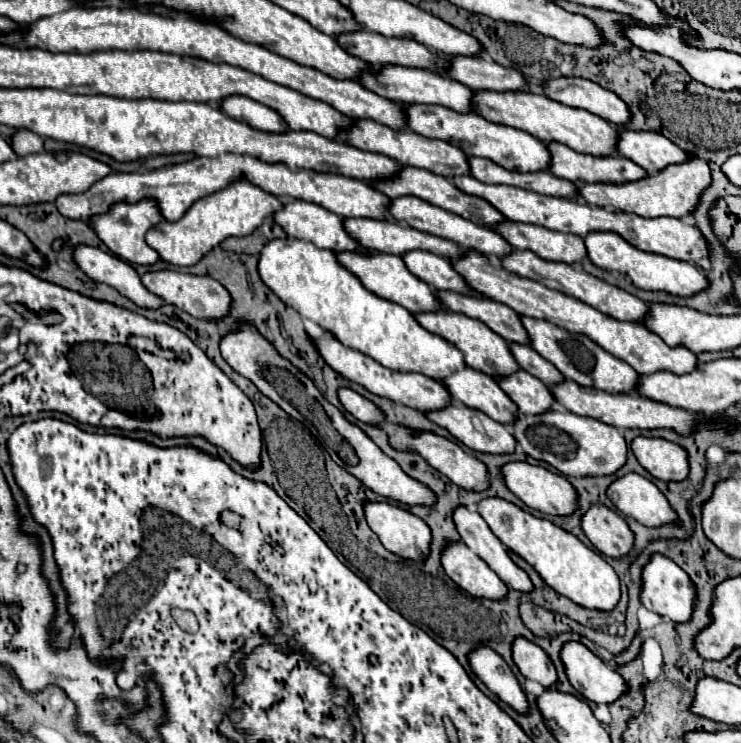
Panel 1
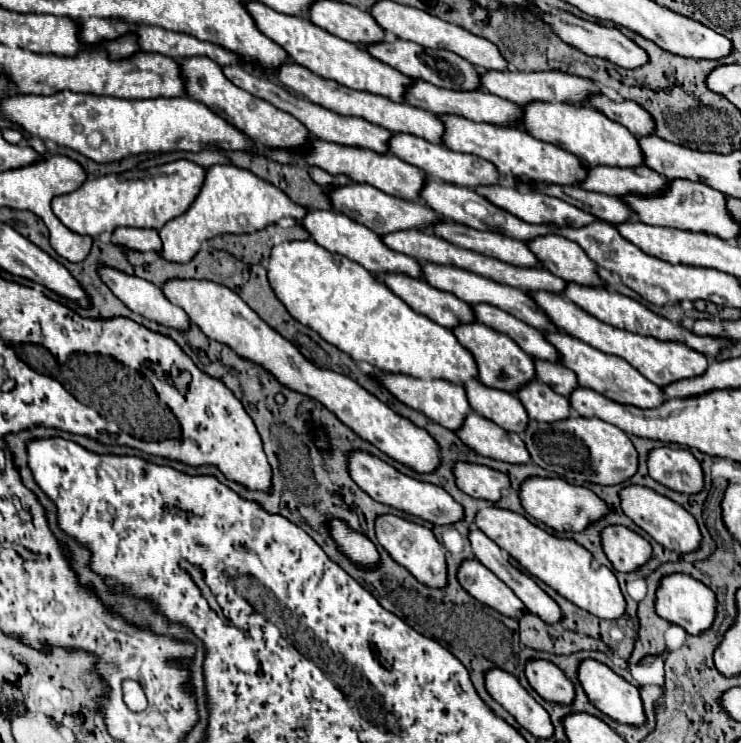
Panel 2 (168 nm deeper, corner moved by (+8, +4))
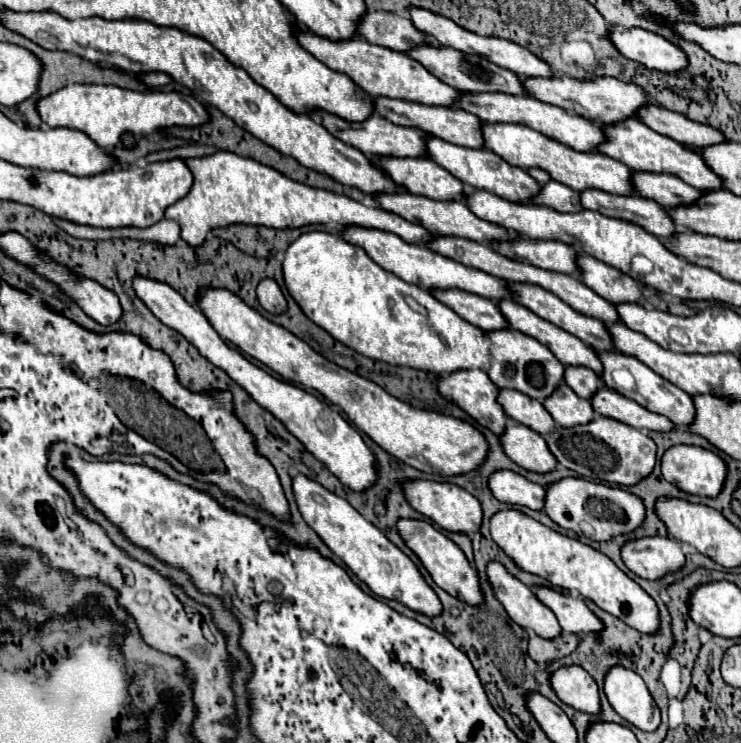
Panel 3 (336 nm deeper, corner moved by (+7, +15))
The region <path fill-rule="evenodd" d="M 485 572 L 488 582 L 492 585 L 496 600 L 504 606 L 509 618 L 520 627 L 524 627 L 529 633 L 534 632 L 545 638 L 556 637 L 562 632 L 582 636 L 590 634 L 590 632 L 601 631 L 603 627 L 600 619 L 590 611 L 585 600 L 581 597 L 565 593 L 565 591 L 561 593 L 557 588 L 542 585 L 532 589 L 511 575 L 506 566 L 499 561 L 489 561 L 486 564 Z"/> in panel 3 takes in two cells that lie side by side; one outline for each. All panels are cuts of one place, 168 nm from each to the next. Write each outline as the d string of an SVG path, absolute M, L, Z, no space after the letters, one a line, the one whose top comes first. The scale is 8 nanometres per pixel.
M489 561L488 564L486 564L485 572L488 577L488 582L492 585L496 600L504 606L509 618L511 618L514 623L520 627L524 627L527 632L534 632L536 635L540 635L540 637L553 638L562 634L562 628L560 624L558 624L554 613L535 597L532 588L522 583L522 581L519 581L519 579L516 579L514 575L511 575L503 563L499 563L499 561Z
M534 587L533 593L544 606L548 607L554 616L562 632L587 635L590 632L601 631L602 623L587 607L583 598L572 593L561 593L553 587Z

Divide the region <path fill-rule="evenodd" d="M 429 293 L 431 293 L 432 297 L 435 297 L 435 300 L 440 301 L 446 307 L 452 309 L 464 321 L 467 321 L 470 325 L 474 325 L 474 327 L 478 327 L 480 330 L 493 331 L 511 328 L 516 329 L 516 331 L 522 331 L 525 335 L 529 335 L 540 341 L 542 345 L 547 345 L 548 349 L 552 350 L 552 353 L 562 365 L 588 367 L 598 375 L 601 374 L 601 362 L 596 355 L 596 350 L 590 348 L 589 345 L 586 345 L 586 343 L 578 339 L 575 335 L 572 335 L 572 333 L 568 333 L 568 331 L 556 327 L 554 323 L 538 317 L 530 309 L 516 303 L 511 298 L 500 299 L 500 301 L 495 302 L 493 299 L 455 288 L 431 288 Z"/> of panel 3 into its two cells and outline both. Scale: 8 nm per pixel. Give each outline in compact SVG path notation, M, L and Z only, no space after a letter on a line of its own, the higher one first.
M431 288L429 293L435 297L435 300L440 301L464 321L480 330L493 331L509 328L507 319L493 299L455 288Z
M511 298L500 299L497 304L498 309L500 309L502 315L507 319L509 328L522 331L525 335L529 335L540 341L542 345L547 345L548 349L552 350L552 353L562 365L588 367L598 375L601 374L601 362L596 355L596 350L590 348L589 345L586 345L581 339L578 339L578 337L572 335L572 333L568 333L568 331L564 331L564 329L560 329L560 327L556 327L554 323L550 323L550 321L538 317L538 315L532 313L530 309L516 303L516 301L513 301Z

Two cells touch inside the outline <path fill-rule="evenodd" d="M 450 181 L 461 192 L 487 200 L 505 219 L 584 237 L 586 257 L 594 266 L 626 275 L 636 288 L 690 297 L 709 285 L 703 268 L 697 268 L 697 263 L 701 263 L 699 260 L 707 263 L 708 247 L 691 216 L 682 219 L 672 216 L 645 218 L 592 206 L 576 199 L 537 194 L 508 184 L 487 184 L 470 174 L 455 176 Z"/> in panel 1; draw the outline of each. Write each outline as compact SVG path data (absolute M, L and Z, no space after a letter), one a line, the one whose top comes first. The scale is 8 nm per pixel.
M470 174L455 176L450 178L450 181L461 192L487 200L491 206L494 206L499 213L505 216L505 219L514 220L514 222L544 226L549 230L575 234L581 237L585 237L586 234L593 231L615 232L615 234L624 238L628 244L645 252L692 263L701 263L699 260L707 263L709 259L705 239L702 232L695 228L691 216L682 217L682 219L676 219L672 216L645 218L633 213L592 206L592 204L576 199L537 194L537 192L517 188L517 186L509 186L508 184L487 184L486 182L480 182Z
M589 232L584 237L584 243L587 251L586 257L594 266L626 275L633 281L636 288L648 291L666 291L670 295L690 297L709 285L703 268L700 267L700 270L697 268L699 264L639 250L628 244L615 232Z

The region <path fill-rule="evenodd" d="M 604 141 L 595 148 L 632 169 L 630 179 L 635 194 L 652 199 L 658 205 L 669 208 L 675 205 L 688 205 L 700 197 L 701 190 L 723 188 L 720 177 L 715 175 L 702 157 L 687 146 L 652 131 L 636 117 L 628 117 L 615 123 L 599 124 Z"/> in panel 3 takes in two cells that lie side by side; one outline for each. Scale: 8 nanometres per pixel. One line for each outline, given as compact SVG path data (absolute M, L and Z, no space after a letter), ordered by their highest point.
M628 117L623 121L615 123L599 124L601 133L604 134L604 141L601 141L595 148L599 153L608 155L626 167L634 171L649 171L651 173L671 173L683 179L691 187L699 190L714 190L723 188L720 177L715 175L707 165L704 164L702 157L694 151L690 151L687 146L660 135L652 131L639 121L636 117Z
M632 170L630 182L635 194L652 199L664 208L688 205L696 201L701 194L701 190L691 187L671 173Z

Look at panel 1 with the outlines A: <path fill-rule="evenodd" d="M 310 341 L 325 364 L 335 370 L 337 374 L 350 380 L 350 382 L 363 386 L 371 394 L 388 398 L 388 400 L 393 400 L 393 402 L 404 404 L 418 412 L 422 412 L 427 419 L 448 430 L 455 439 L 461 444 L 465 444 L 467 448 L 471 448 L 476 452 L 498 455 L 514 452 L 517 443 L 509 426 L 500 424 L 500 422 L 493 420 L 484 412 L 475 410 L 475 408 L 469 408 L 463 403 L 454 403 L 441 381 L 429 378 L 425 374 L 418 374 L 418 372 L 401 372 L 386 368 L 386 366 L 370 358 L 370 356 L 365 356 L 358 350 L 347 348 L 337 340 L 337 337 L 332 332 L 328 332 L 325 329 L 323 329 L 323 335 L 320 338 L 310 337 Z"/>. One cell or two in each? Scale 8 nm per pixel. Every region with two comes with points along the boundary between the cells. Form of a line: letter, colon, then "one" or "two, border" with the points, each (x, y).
A: two, border (451, 401), (436, 410), (425, 410), (422, 413)

